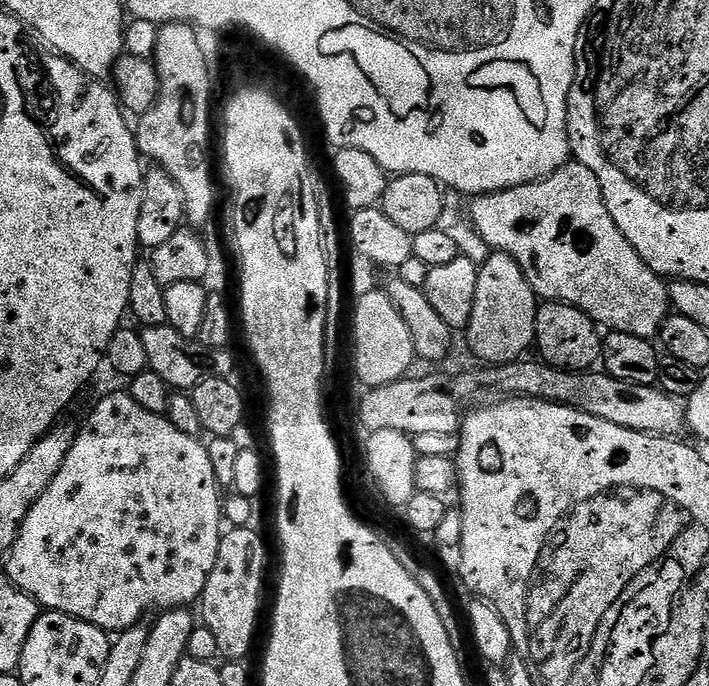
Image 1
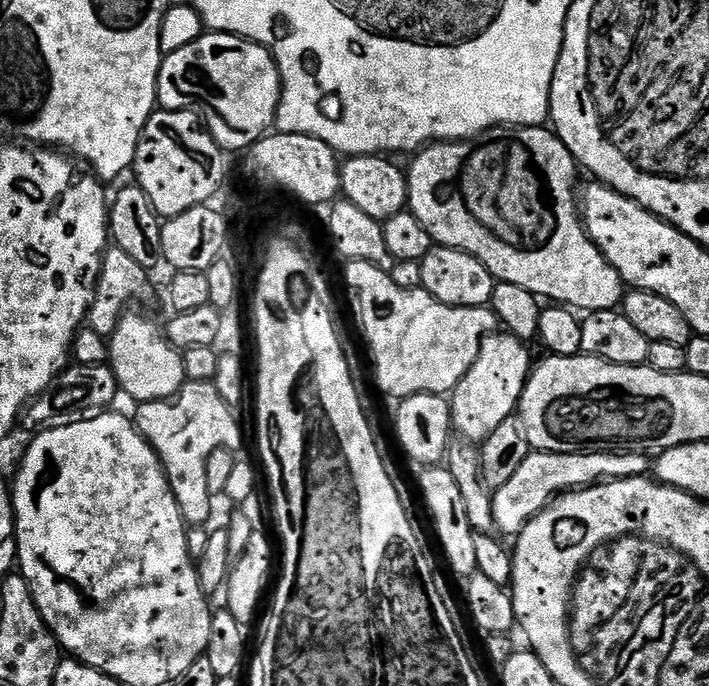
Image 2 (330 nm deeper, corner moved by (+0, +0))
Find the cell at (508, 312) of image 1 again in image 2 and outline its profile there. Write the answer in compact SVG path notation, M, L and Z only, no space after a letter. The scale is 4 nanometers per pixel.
M489 334L485 336L478 350L478 358L474 366L458 382L458 386L450 393L450 403L452 406L452 426L457 433L461 432L463 439L468 442L482 442L502 422L513 419L520 403L520 395L524 392L524 387L528 377L534 367L534 359L528 353L529 345L525 341L511 334Z

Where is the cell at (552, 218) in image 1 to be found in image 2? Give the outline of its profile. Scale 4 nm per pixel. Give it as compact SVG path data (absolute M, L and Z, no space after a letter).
M501 126L491 128L489 132L481 132L479 136L469 141L433 142L419 149L411 157L411 160L412 165L407 165L406 168L408 178L407 211L412 212L414 218L418 218L418 222L422 222L422 226L426 226L426 234L430 234L433 245L462 250L466 254L478 258L478 262L482 262L482 266L486 266L486 270L490 270L490 274L496 281L513 283L514 286L520 286L523 290L532 292L537 298L543 298L544 300L546 298L548 302L555 302L557 305L567 306L584 314L601 312L607 308L615 309L623 301L626 295L624 281L620 279L620 276L614 270L614 266L610 266L610 262L606 260L602 250L598 250L595 242L588 237L588 232L584 228L582 208L578 203L578 188L576 192L576 172L578 173L576 160L570 154L570 150L566 150L566 146L557 138L551 127L513 128L511 126Z

